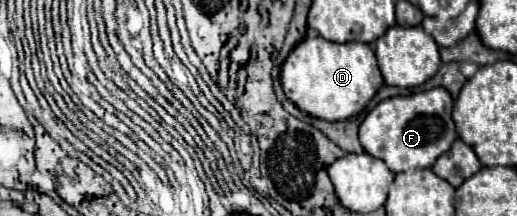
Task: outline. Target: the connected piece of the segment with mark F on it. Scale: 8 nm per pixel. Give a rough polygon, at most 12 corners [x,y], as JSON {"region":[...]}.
{"region":[[444,87],[386,99],[360,125],[392,173],[430,169],[454,141]]}

